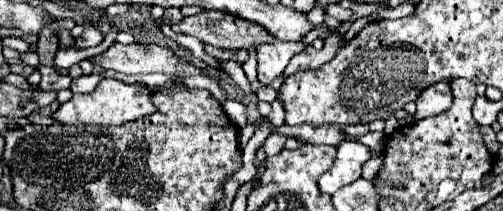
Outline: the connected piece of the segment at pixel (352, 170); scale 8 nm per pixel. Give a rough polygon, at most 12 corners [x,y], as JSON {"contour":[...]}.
{"contour":[[353,139],[337,147],[333,167],[317,181],[333,195],[361,177],[369,147]]}

